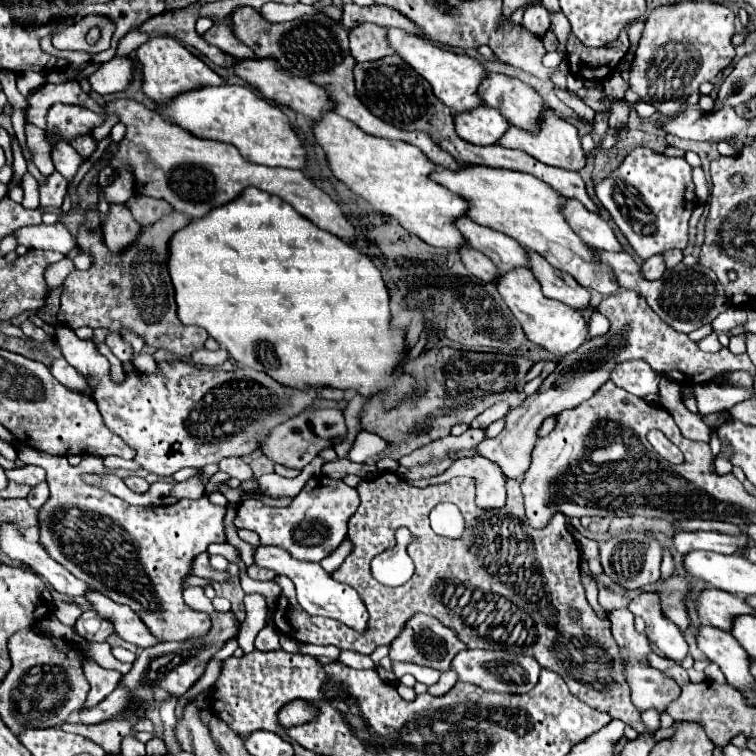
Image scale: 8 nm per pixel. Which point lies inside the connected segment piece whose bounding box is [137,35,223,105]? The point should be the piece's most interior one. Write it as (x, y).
(169, 69)

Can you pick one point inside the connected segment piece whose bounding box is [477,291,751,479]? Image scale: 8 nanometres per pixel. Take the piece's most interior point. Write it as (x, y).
(636, 332)

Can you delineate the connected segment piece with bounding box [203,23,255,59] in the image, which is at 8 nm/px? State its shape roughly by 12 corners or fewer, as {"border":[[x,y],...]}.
{"border":[[213,25],[203,35],[235,59],[255,59],[247,45],[239,43],[231,27]]}

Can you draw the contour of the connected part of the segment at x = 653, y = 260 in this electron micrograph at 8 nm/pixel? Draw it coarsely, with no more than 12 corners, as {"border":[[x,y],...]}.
{"border":[[653,255],[643,263],[647,279],[659,279],[665,271],[663,255]]}

